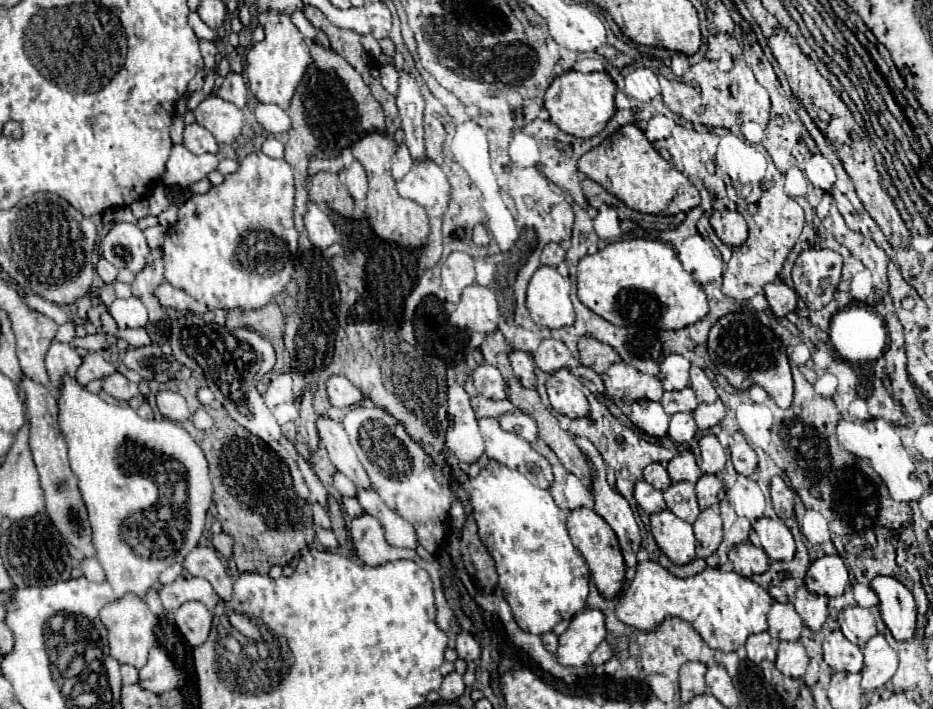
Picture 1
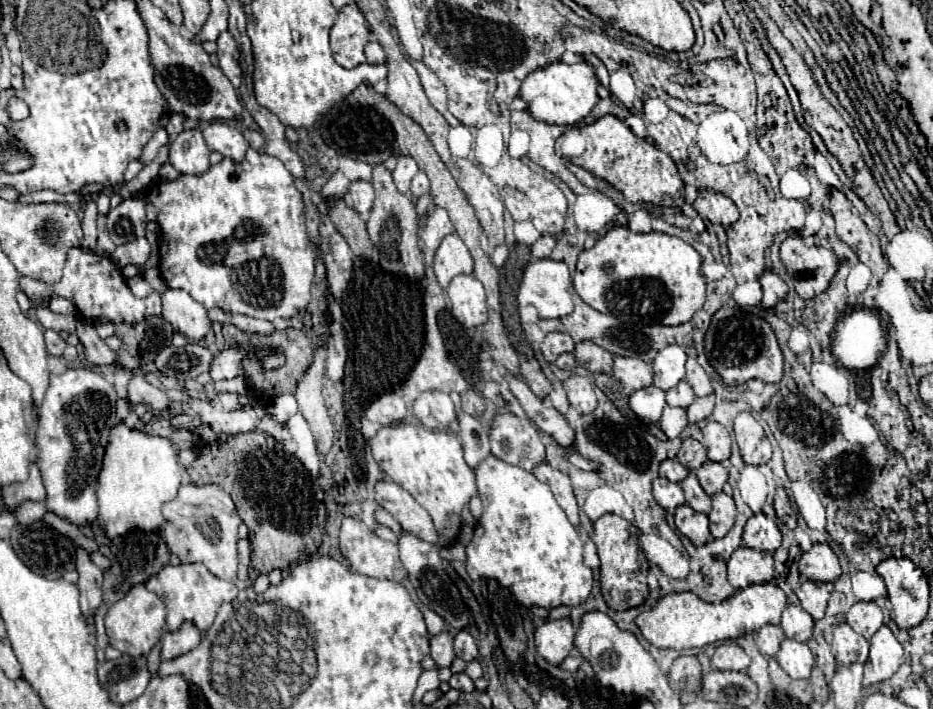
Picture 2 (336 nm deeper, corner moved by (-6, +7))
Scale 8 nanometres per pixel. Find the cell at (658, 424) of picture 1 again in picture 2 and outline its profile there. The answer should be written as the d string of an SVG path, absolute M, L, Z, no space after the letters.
M643 387L635 391L629 397L629 407L645 421L645 423L657 423L661 419L661 413L665 409L665 391L659 387Z

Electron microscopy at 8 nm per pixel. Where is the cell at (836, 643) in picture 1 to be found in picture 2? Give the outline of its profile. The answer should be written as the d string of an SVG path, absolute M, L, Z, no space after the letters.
M847 623L837 625L831 645L833 645L837 665L851 665L851 663L867 661L867 655L869 655L867 639L857 635Z

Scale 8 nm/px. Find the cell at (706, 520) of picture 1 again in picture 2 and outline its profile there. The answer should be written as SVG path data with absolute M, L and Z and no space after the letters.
M717 493L713 495L713 509L709 513L709 525L711 525L711 535L715 539L721 539L727 535L727 531L735 523L735 501L727 493Z

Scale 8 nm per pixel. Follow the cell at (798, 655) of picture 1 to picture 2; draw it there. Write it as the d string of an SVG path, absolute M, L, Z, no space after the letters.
M785 639L781 643L775 661L793 677L793 679L807 679L815 665L815 657L807 643L799 643L793 639Z

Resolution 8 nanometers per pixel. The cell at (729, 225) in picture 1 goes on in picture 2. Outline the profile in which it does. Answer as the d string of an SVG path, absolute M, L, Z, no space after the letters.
M699 189L693 207L701 217L707 217L711 223L721 223L723 227L729 227L739 219L735 203L721 193L709 193L705 189Z

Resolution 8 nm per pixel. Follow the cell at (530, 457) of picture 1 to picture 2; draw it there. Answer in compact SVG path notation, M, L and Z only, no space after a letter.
M543 463L543 465L537 465L533 469L533 475L545 483L553 495L555 495L555 501L561 505L561 509L567 513L569 521L579 527L579 509L577 509L577 501L575 501L575 495L573 495L573 487L571 487L571 479L567 475L563 475L561 471L553 469L551 465Z

